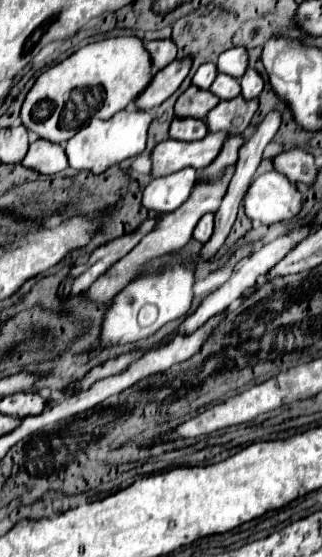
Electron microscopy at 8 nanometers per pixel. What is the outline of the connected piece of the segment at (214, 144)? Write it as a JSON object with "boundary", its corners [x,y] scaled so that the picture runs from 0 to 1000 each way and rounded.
{"boundary":[[[649,239],[637,250],[593,253],[593,257],[556,257],[543,250],[512,250],[475,268],[469,314],[506,318],[506,314],[562,307],[575,300],[637,303],[680,278],[680,268],[693,264],[693,253],[705,246],[711,239]]]}

